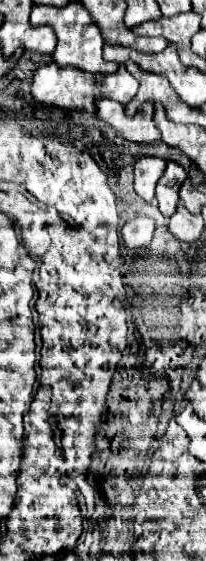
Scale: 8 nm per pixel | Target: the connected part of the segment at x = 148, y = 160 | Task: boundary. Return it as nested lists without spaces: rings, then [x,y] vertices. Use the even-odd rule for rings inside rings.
[[[142,156],[134,164],[134,190],[146,202],[154,200],[154,188],[164,172],[166,164],[162,158],[156,156]]]

